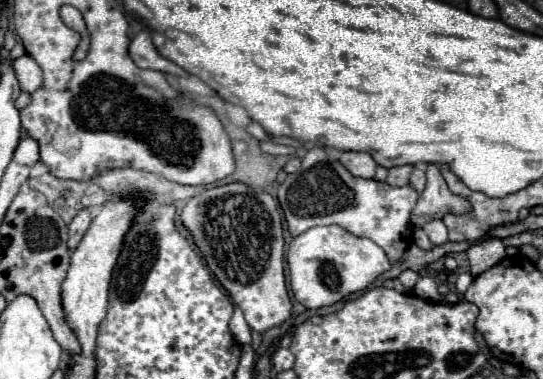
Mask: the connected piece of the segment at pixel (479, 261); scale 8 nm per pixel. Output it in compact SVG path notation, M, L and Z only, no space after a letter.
M491 238L491 240L477 244L477 250L469 248L467 258L471 264L471 276L475 278L505 258L505 246L501 240Z

